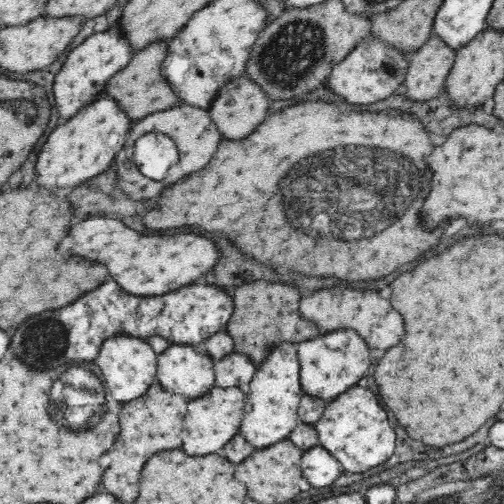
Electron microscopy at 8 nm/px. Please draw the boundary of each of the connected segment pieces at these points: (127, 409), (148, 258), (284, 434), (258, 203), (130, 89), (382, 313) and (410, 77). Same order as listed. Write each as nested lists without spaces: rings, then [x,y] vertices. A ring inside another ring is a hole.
[[[154,380],[147,392],[144,392],[144,396],[122,406],[118,442],[114,450],[106,452],[106,456],[102,456],[100,460],[104,468],[102,484],[106,492],[114,494],[122,502],[134,502],[138,498],[138,488],[140,488],[138,478],[140,478],[144,462],[160,450],[174,450],[182,446],[180,422],[186,416],[186,404],[187,400],[184,396],[164,389],[158,380]],[[172,406],[176,406],[180,412],[174,412],[174,416],[168,418],[166,408],[172,408]]]
[[[90,218],[72,226],[72,234],[66,236],[58,248],[60,252],[72,252],[106,264],[112,278],[136,296],[160,296],[188,287],[202,274],[212,270],[220,258],[216,246],[206,236],[176,234],[176,236],[142,236],[132,228],[126,228],[120,220]]]
[[[280,344],[257,366],[257,371],[245,388],[247,396],[240,426],[240,434],[252,446],[266,448],[278,440],[288,439],[292,429],[298,424],[297,412],[300,398],[304,396],[298,372],[300,366],[294,344]]]
[[[304,102],[304,104],[298,104],[298,106],[292,106],[292,108],[284,108],[282,112],[276,112],[276,114],[272,114],[266,122],[262,122],[250,136],[246,136],[246,140],[222,140],[220,142],[220,146],[218,146],[218,150],[216,150],[216,154],[214,154],[214,158],[210,160],[210,164],[206,166],[206,168],[202,168],[202,170],[198,170],[198,172],[194,172],[194,176],[186,176],[186,180],[182,180],[182,182],[178,182],[178,184],[172,184],[170,188],[166,188],[164,192],[162,192],[162,200],[160,200],[160,208],[156,210],[156,212],[150,212],[150,214],[146,214],[144,216],[144,224],[148,226],[148,228],[158,228],[158,230],[170,230],[170,228],[180,228],[180,226],[192,226],[192,228],[196,228],[196,230],[206,230],[206,232],[218,232],[218,234],[224,234],[224,236],[228,236],[228,238],[232,238],[234,242],[236,242],[236,246],[242,250],[242,252],[248,252],[252,258],[256,258],[256,260],[260,260],[260,262],[264,262],[266,266],[272,266],[272,268],[280,268],[280,266],[288,266],[288,268],[292,268],[294,272],[304,272],[304,274],[310,274],[310,276],[342,276],[344,280],[350,280],[350,282],[356,282],[356,280],[372,280],[372,278],[382,278],[382,276],[386,276],[386,274],[390,274],[390,272],[394,272],[396,268],[400,268],[400,266],[404,266],[404,264],[408,264],[408,262],[412,262],[416,256],[420,256],[422,252],[426,252],[428,248],[432,248],[436,242],[438,242],[438,238],[440,238],[440,230],[436,228],[436,230],[428,230],[428,228],[422,228],[422,218],[420,218],[420,210],[422,210],[422,202],[426,200],[426,192],[430,192],[430,172],[418,172],[418,168],[420,170],[426,170],[428,168],[428,164],[426,164],[426,156],[430,156],[432,154],[432,150],[434,150],[434,144],[430,142],[430,138],[428,138],[428,132],[426,132],[426,128],[420,124],[420,120],[416,120],[417,116],[412,112],[412,114],[406,114],[406,112],[402,112],[402,114],[396,114],[396,116],[392,116],[392,114],[386,114],[386,112],[346,112],[346,110],[342,110],[340,106],[336,106],[336,104],[324,104],[324,102]],[[348,144],[354,144],[354,146],[378,146],[378,148],[336,148],[336,146],[348,146]],[[278,182],[280,182],[280,188],[282,188],[282,194],[284,194],[284,200],[286,200],[286,212],[290,212],[290,222],[296,226],[296,228],[302,228],[302,230],[296,230],[296,228],[292,228],[288,222],[286,222],[286,212],[284,212],[284,208],[282,208],[282,194],[280,194],[280,188],[278,188]]]
[[[171,38],[155,41],[154,43],[146,46],[144,49],[135,52],[134,56],[131,58],[131,61],[128,63],[128,66],[126,66],[126,68],[122,68],[122,71],[112,76],[112,78],[107,82],[105,92],[116,98],[118,103],[120,103],[120,106],[122,106],[122,109],[126,111],[127,115],[134,120],[136,120],[136,118],[139,120],[140,116],[150,116],[150,113],[153,113],[154,111],[172,109],[173,107],[176,107],[176,104],[181,104],[179,96],[175,94],[171,85],[166,80],[166,77],[162,75],[162,63],[164,62],[166,56],[168,56],[168,52],[170,52],[170,39]],[[140,90],[148,90],[148,94],[146,94],[146,92],[140,92]],[[140,94],[146,94],[146,96],[154,96],[154,100],[152,100],[152,98],[148,98],[148,100],[134,100],[134,98],[142,98]],[[140,110],[142,110],[142,114],[132,114],[132,112],[140,112]],[[144,110],[146,110],[146,112],[144,112]]]
[[[336,286],[332,290],[322,288],[300,300],[300,314],[306,320],[314,320],[326,332],[338,328],[351,328],[366,340],[370,348],[386,350],[390,346],[396,346],[404,336],[402,316],[394,308],[390,308],[390,302],[374,290],[366,290],[364,294],[362,289],[354,289],[354,287]]]
[[[433,34],[426,44],[410,55],[410,68],[401,91],[410,100],[430,100],[438,96],[445,88],[456,54],[457,51]]]

